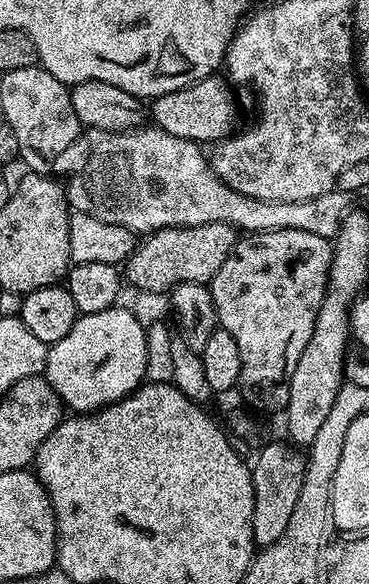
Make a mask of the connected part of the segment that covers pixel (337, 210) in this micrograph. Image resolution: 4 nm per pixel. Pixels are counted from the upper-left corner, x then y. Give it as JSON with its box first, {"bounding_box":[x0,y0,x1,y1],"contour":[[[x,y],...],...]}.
{"bounding_box":[53,125,351,241],"contour":[[[142,125],[131,131],[90,130],[85,136],[78,136],[53,163],[55,167],[62,167],[65,172],[70,173],[69,183],[66,182],[65,188],[73,211],[99,217],[99,221],[107,221],[111,225],[123,225],[134,233],[152,233],[168,227],[226,223],[241,233],[303,229],[303,233],[315,233],[315,237],[330,241],[337,238],[341,222],[351,210],[350,192],[334,189],[307,201],[263,201],[247,197],[228,187],[213,172],[206,152],[201,151],[204,150],[200,143],[175,137],[156,125]]]}

